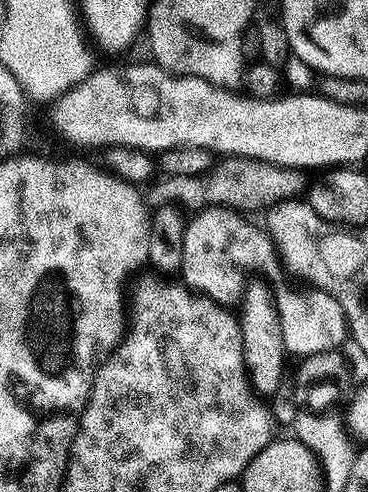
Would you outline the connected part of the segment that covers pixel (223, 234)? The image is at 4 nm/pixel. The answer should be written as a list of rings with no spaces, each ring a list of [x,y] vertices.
[[[205,207],[192,218],[185,224],[183,261],[179,272],[180,282],[190,291],[206,295],[208,299],[214,299],[222,305],[236,304],[250,278],[249,270],[258,267],[265,274],[273,275],[273,297],[277,300],[277,309],[281,313],[283,341],[290,356],[304,357],[311,353],[334,351],[346,342],[347,324],[339,301],[335,301],[335,297],[331,297],[326,291],[296,291],[289,287],[285,280],[286,272],[268,230],[248,223],[245,220],[248,218],[232,207]]]

